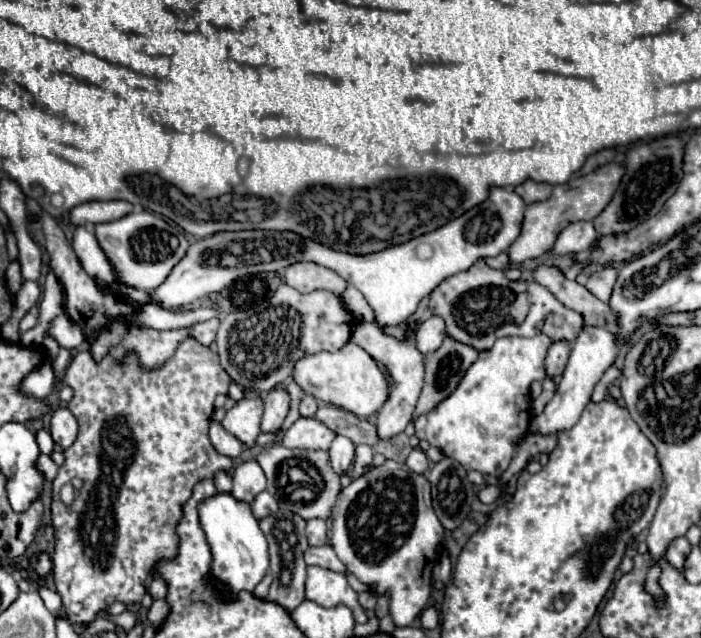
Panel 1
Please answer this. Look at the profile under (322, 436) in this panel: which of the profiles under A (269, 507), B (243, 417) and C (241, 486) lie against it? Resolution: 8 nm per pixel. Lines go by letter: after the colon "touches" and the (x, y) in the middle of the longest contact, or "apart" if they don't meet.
A: apart
B: apart
C: apart

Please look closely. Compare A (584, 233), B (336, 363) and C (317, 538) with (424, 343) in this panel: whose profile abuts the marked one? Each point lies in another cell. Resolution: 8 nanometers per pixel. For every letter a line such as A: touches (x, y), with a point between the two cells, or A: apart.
A: apart
B: apart
C: apart

